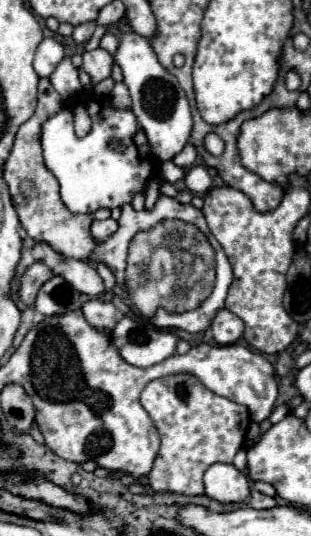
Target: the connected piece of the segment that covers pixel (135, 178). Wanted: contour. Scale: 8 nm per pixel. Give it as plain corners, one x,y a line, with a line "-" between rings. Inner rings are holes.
96,97
96,99
100,99
100,101
96,101
96,107
88,107
88,113
92,119
92,129
86,137
78,139
74,135
74,111
70,107
62,107
58,113
48,117
42,123
42,131
40,131
44,163
46,163
48,171
60,183
62,203
72,213
84,213
84,215
94,213
96,209
116,209
116,207
122,207
124,203
130,203
134,199
134,195
144,193
148,189
148,181
154,179
154,177
144,175
144,169
142,169
144,165
152,163
152,157
150,157
150,149
148,149
148,139
144,137
144,131
140,129
136,115
130,109
114,107
112,101
108,101
108,97
-
110,139
120,139
126,145
126,151
118,153
118,151
108,149

